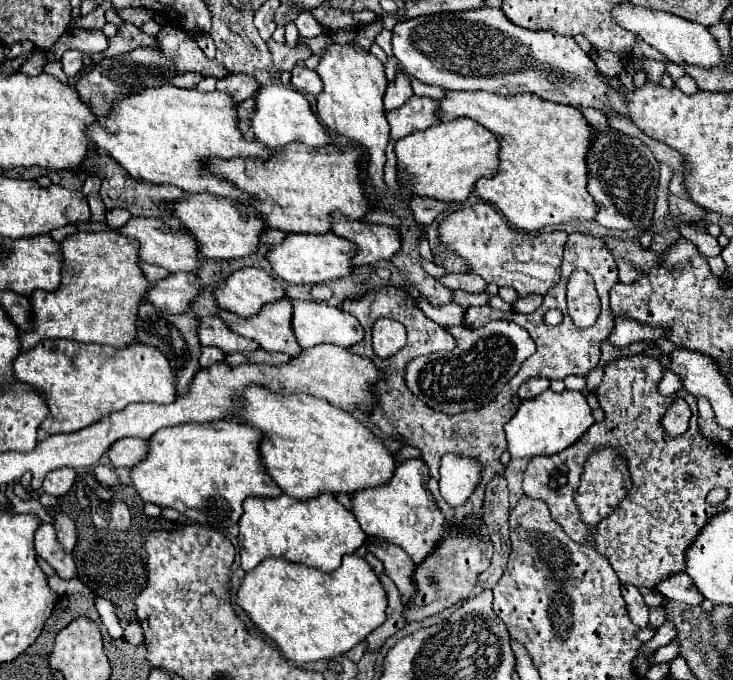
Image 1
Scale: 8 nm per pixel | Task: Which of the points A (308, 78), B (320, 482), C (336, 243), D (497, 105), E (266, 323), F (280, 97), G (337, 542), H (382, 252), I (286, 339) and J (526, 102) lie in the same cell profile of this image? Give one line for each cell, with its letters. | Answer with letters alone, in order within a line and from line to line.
A
B
C
D J
E I
F
G
H

